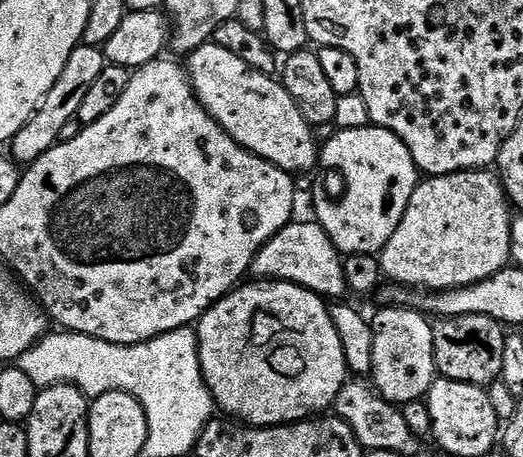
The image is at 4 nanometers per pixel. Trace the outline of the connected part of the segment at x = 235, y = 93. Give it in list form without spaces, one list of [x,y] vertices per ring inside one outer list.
[[[214,42],[206,43],[198,50],[187,53],[186,60],[186,71],[192,81],[192,90],[200,99],[200,104],[224,127],[226,134],[234,138],[234,142],[241,144],[246,151],[269,160],[271,164],[289,174],[308,172],[311,168],[313,171],[317,167],[320,148],[318,140],[316,144],[315,134],[312,133],[315,132],[313,125],[308,124],[306,118],[302,118],[302,110],[298,110],[294,98],[290,98],[279,79],[246,66],[242,58],[230,54],[230,50],[222,50],[222,46]]]

